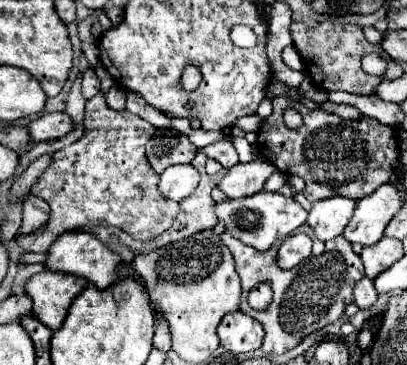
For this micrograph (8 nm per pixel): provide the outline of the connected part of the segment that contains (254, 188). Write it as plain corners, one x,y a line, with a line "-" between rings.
256,158
252,162
238,162
228,170
228,174
220,180
218,188
228,198
246,198
256,192
260,192
266,184
266,180
276,172
272,164
268,164
264,158

